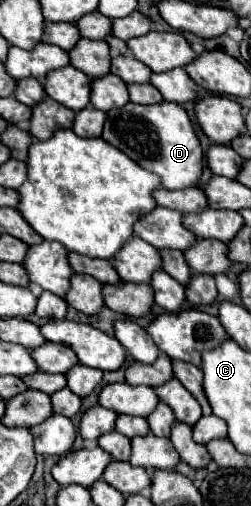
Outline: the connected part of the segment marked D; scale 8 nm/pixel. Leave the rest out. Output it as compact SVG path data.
M129 102L121 108L113 108L107 112L101 138L125 152L141 168L157 174L169 190L195 188L201 180L205 154L187 110L175 102L161 102L153 106Z

